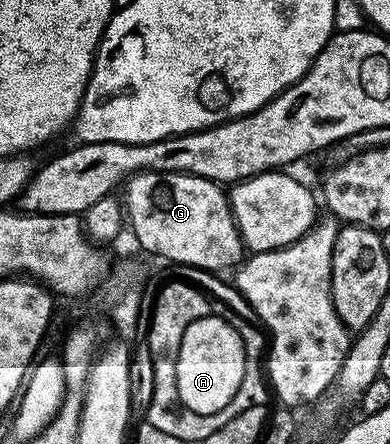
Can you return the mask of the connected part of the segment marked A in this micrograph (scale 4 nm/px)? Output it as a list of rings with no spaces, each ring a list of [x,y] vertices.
[[[211,313],[199,321],[191,321],[191,325],[187,325],[187,333],[183,333],[183,345],[179,345],[177,358],[177,388],[183,405],[197,415],[214,415],[225,409],[235,397],[239,385],[244,382],[245,346],[228,318]]]

